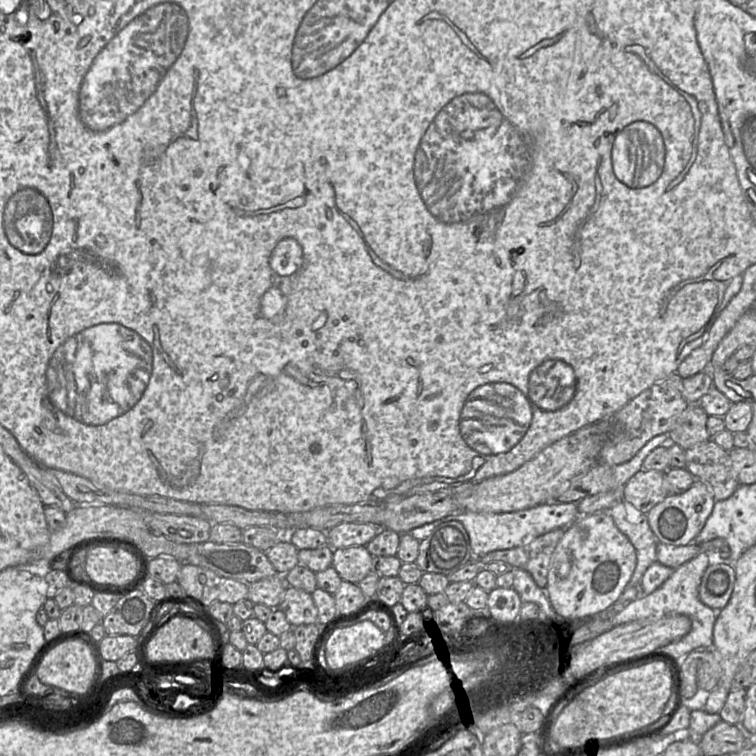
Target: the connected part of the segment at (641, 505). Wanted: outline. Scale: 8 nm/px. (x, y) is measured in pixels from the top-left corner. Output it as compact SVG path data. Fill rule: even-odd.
M641 469L625 483L621 489L621 497L647 514L668 496L668 491L664 488L664 474L665 471Z

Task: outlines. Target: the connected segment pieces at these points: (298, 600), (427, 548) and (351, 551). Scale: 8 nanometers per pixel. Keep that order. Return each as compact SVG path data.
M287 586L278 607L291 626L318 624L318 611L312 594Z
M451 520L420 541L415 563L423 573L450 576L473 560L467 531L460 522Z
M366 546L334 549L332 567L342 581L358 584L372 572L372 554Z

